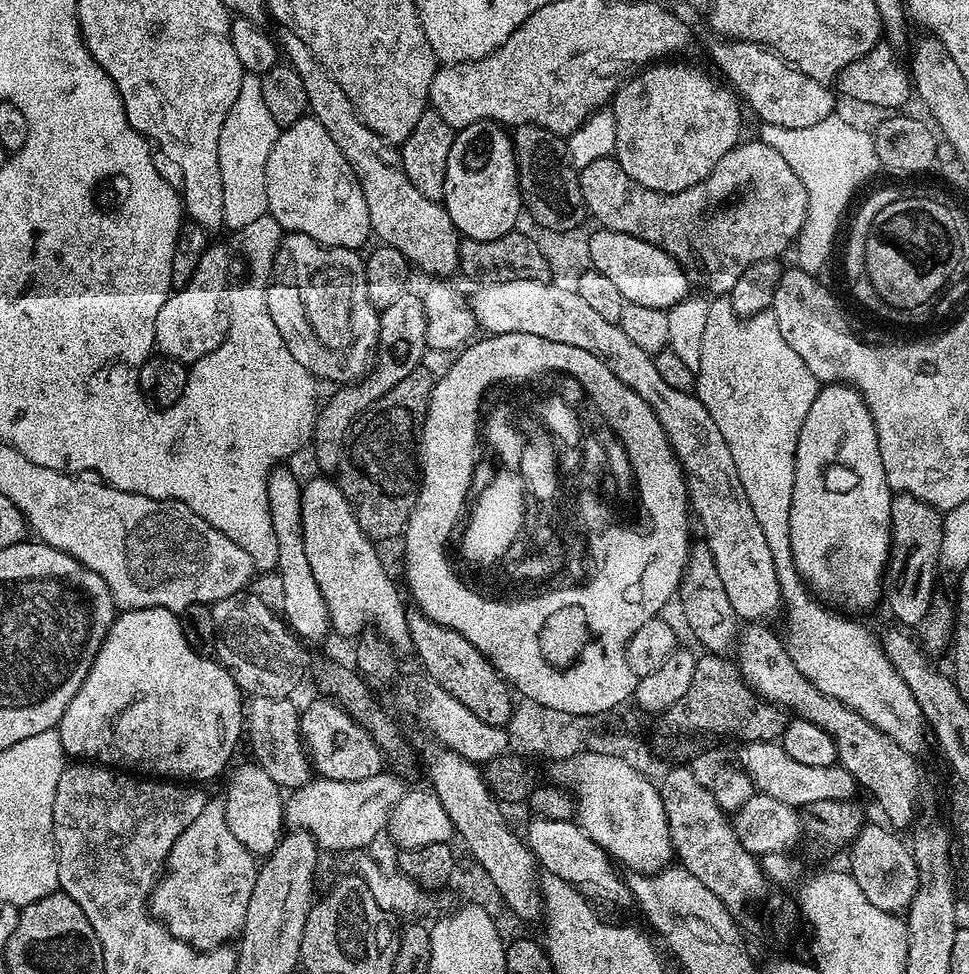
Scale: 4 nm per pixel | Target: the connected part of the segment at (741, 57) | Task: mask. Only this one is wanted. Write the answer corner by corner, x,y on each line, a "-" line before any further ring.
712,38
708,44
708,52
713,62
730,80
729,85
739,94
745,105
750,106
761,123
781,128
803,128
813,126
835,113
837,99
827,85
802,74
785,62
779,53
763,44

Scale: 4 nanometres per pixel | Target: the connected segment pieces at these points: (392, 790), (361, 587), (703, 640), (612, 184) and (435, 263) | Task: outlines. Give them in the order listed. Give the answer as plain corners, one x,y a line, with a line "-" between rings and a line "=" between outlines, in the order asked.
391,770
359,782
338,782
313,778
300,788
291,789
284,802
284,822
289,829
308,832
321,849
356,852
372,844
387,829
388,819
406,791
405,781
=
320,474
317,480
305,483
301,487
302,494
302,546
306,546
306,558
310,561
310,570
318,582
318,590
322,590
322,598
326,598
328,622
333,633
340,636
356,636
367,624
377,628
379,639
397,653
411,653
412,639
408,629
408,612
400,598
394,581
388,577
380,556
376,553
377,545
369,540
362,530
358,518
352,509
352,503
342,494
335,479
=
693,543
688,549
688,561
678,589
679,600
684,624
692,631
693,638
704,647
705,653
728,654
733,651
738,639
738,617
734,606
730,606
730,598
726,598
718,566
714,566
714,554
710,554
710,546
706,543
=
753,138
749,144
737,144
705,180
681,192
655,192
634,182
612,156
598,158
598,162
590,162
578,173
585,206
597,225
634,235
669,252
688,273
693,285
701,284
706,291
716,292
712,294
731,293
734,282
754,262
783,257
783,252
795,245
806,222
808,202
804,185
778,151
759,138
=
287,30
281,31
279,34
281,36
278,36
278,44
287,63
297,72
299,78
302,78
308,103
307,111
310,113
311,119
320,123
326,129
326,134
330,134
330,138
334,138
338,150
342,150
346,162
350,162
350,166
362,186
362,198
366,198
366,210
370,210
372,236
375,239
380,239
377,241
381,245
398,250
408,259
408,263
413,269
421,268
428,278
452,278
448,276
457,275
460,267
462,237
460,231
454,226
454,222
450,222
450,214
444,208
443,203
426,198
426,194
420,193
414,186
414,182
410,182
410,178
406,178
406,170
400,161
399,151
387,140
383,140
374,130
370,130
370,126
364,124
364,119
357,114
356,107
350,102
350,98
346,98
346,90
342,90
342,86
338,86
338,82
332,80
332,76
314,58
314,54
306,46
306,42
302,42
302,38
298,38

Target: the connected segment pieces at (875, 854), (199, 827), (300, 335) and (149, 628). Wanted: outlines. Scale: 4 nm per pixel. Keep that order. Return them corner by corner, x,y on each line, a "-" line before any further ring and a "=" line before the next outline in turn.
865,823
863,830
852,841
850,871
858,886
862,886
862,894
866,894
866,898
874,902
878,910
900,914
911,907
919,890
918,866
912,857
911,847
900,837
903,835
897,834
883,823
880,824
=
209,799
202,814
198,814
198,818
194,818
194,822
182,830
178,842
174,842
168,863
152,892
150,911
160,923
165,924
170,934
174,934
174,938
186,942
192,948
211,950
227,945
239,937
244,927
246,906
250,906
250,894
254,894
257,867
257,857
246,850
246,846
234,838
230,826
226,826
223,799
=
289,232
280,240
274,258
272,275
268,281
266,306
270,306
270,318
282,334
282,342
290,349
290,354
317,381
329,380
332,386
355,384
369,375
378,352
380,342
380,314
372,307
366,294
365,257
350,248
325,248
306,238
306,234
=
143,608
142,610
130,610
129,612
121,611
117,615
102,642
100,654
94,658
92,672
86,674
84,687
78,690
78,694
74,694
74,698
70,698
70,706
66,706
66,714
62,714
58,731
62,738
65,757
75,758
80,762
95,762
117,770
131,770
136,774
147,773
144,771
149,768
152,771
149,773
160,778
183,778
188,782
198,782
200,780
212,780
215,776
222,775
221,777
223,777
226,769
233,763
233,761
231,762
232,755
235,754
240,740
242,744
242,737
246,732
245,711
245,697
242,695
239,686
234,682
232,675
215,659
196,655
196,652
190,646
190,642
186,642
186,634
182,634
179,615
165,608

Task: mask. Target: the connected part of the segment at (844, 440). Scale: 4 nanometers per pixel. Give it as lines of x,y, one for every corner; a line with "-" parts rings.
825,384
823,387
819,389
816,393
816,397
814,398
814,406
810,406
810,414
806,414
806,418
802,422
801,433
798,434
798,442
797,442
797,454
796,454
796,473
794,474
794,498
790,502
790,550
794,556
794,566
798,570
798,574
801,579
804,580
805,585
821,601
827,602
829,605
835,606
837,609
846,608
852,612
864,612
867,608
872,608
876,603
881,603
882,597
886,592
886,573
890,568
890,553
892,550
892,497
894,493
892,487
886,482
886,470
882,470
882,454
878,450
878,434
876,433
876,427
874,426
874,418
870,414
870,410
865,406
864,400
860,397
859,392
856,391
855,388
852,387
851,384

